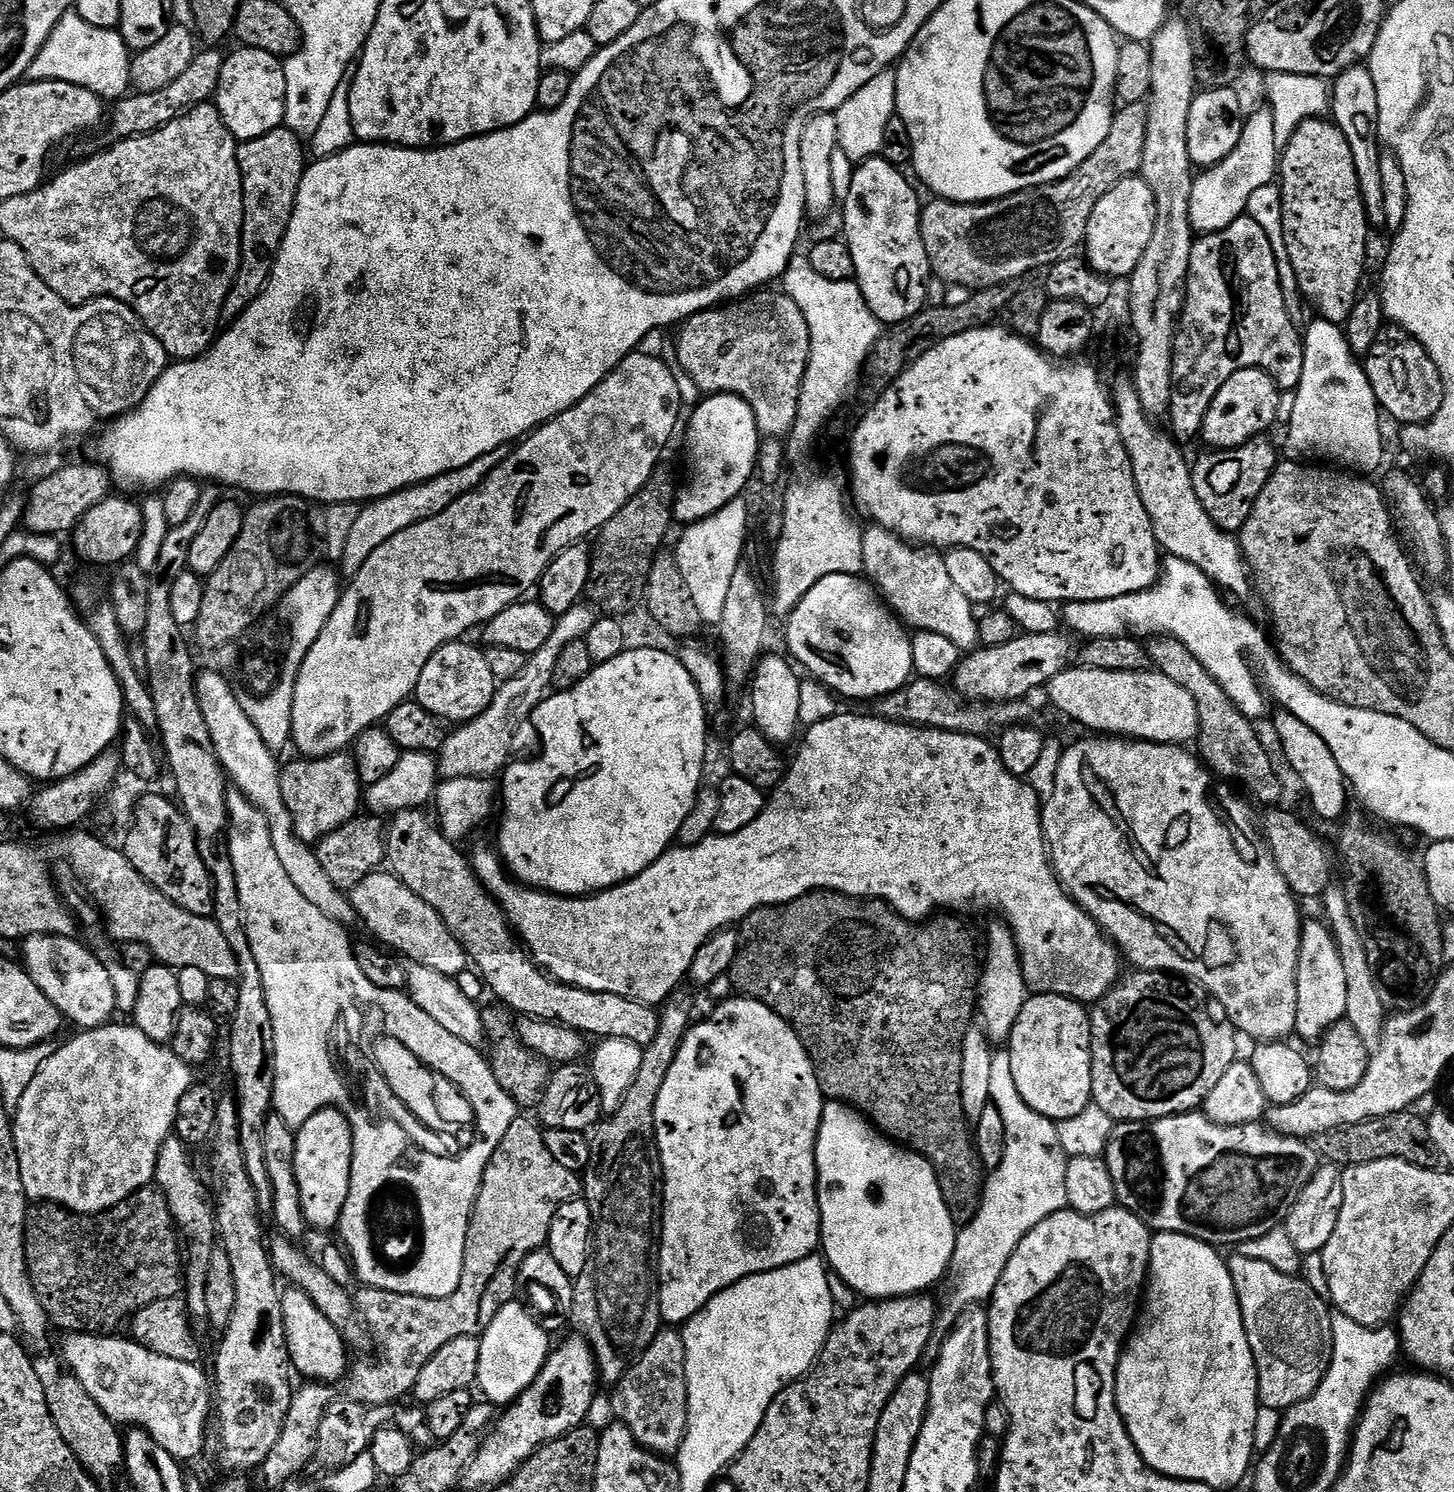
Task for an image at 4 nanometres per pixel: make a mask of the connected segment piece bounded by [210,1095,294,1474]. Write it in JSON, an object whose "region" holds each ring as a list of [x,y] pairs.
{"region":[[[221,1095],[218,1099],[218,1122],[216,1123],[216,1135],[211,1141],[210,1149],[212,1148],[212,1174],[216,1178],[216,1192],[214,1188],[214,1211],[216,1213],[216,1226],[218,1229],[218,1240],[222,1245],[222,1250],[230,1258],[230,1266],[234,1266],[234,1284],[237,1287],[238,1302],[234,1304],[234,1314],[230,1318],[228,1327],[223,1329],[222,1336],[224,1341],[220,1344],[220,1349],[216,1352],[216,1376],[214,1372],[214,1396],[218,1401],[218,1416],[220,1412],[220,1444],[224,1449],[220,1452],[220,1464],[225,1468],[228,1474],[251,1474],[255,1473],[266,1462],[266,1458],[270,1458],[270,1450],[274,1450],[274,1446],[278,1442],[278,1438],[282,1434],[282,1426],[286,1422],[286,1414],[290,1410],[290,1402],[294,1395],[294,1383],[292,1384],[292,1376],[294,1377],[294,1369],[291,1360],[288,1358],[288,1347],[286,1347],[286,1334],[282,1326],[282,1298],[280,1297],[282,1288],[281,1285],[276,1285],[278,1281],[278,1273],[272,1266],[272,1253],[270,1251],[269,1241],[264,1241],[264,1224],[262,1213],[258,1206],[258,1198],[254,1190],[254,1182],[250,1182],[250,1174],[246,1174],[246,1158],[242,1158],[242,1142],[240,1141],[240,1130],[238,1124],[238,1110],[236,1109],[236,1101],[231,1095]]]}

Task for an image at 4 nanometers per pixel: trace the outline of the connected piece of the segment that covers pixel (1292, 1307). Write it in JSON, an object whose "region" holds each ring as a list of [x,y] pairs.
{"region":[[[1239,1254],[1229,1255],[1227,1262],[1230,1278],[1234,1278],[1246,1338],[1254,1354],[1259,1403],[1279,1410],[1293,1408],[1314,1394],[1328,1369],[1332,1338],[1329,1305],[1299,1275],[1287,1276],[1266,1262]]]}

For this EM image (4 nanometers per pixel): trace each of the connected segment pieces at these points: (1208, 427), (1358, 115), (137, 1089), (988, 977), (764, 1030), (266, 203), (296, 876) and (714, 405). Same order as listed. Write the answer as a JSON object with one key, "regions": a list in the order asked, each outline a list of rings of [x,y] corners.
{"regions":[[[[1261,368],[1238,370],[1238,374],[1230,374],[1230,378],[1226,378],[1222,390],[1218,390],[1214,402],[1210,402],[1210,410],[1206,412],[1200,436],[1212,450],[1249,444],[1263,437],[1264,431],[1277,423],[1281,399],[1280,388],[1270,373],[1263,372]]],[[[1366,66],[1348,68],[1335,77],[1330,88],[1330,116],[1346,134],[1350,154],[1354,154],[1354,170],[1358,174],[1358,186],[1362,194],[1368,223],[1373,229],[1386,229],[1386,201],[1382,195],[1382,145],[1378,134],[1378,90],[1374,78]]],[[[109,1022],[100,1028],[90,1028],[77,1031],[73,1040],[65,1042],[61,1048],[57,1047],[50,1058],[34,1074],[34,1082],[26,1086],[26,1094],[22,1094],[22,1102],[14,1109],[12,1116],[12,1133],[18,1150],[18,1166],[22,1170],[22,1186],[26,1190],[29,1201],[61,1204],[71,1212],[95,1214],[104,1212],[108,1208],[118,1206],[126,1198],[130,1198],[139,1188],[147,1188],[153,1183],[158,1162],[158,1150],[165,1147],[167,1136],[173,1135],[178,1114],[178,1102],[182,1102],[182,1094],[194,1083],[193,1069],[182,1058],[172,1052],[171,1047],[150,1042],[142,1030],[134,1026],[128,1028],[124,1024]]],[[[996,918],[988,928],[988,945],[982,948],[982,971],[978,976],[978,1020],[993,1045],[1003,1045],[1012,1037],[1018,1014],[1028,1001],[1030,989],[1024,981],[1020,951],[1007,920]]],[[[735,998],[720,1004],[709,1020],[693,1023],[684,1035],[674,1066],[658,1090],[658,1102],[654,1106],[656,1123],[656,1149],[660,1151],[660,1167],[664,1182],[664,1210],[660,1243],[658,1245],[658,1275],[660,1278],[660,1318],[665,1325],[683,1326],[694,1314],[698,1314],[723,1288],[737,1284],[742,1278],[759,1272],[769,1272],[813,1255],[821,1247],[820,1207],[816,1197],[816,1139],[820,1119],[824,1113],[826,1097],[820,1093],[814,1066],[808,1051],[796,1037],[796,1032],[774,1010],[762,1002],[747,998]]],[[[281,126],[261,137],[243,141],[236,149],[244,191],[244,221],[238,274],[230,294],[226,294],[220,315],[225,325],[231,326],[263,294],[268,279],[272,277],[274,262],[286,238],[286,230],[296,209],[298,190],[304,177],[306,148],[300,144],[303,144],[301,137]]],[[[204,671],[196,678],[196,697],[198,706],[202,706],[202,718],[206,718],[206,730],[210,730],[212,748],[220,759],[220,765],[234,785],[235,791],[242,793],[254,807],[262,810],[262,814],[268,819],[274,850],[277,851],[278,859],[286,869],[290,882],[294,882],[294,887],[302,893],[302,898],[318,906],[318,910],[322,910],[326,918],[345,926],[352,926],[352,923],[355,925],[358,917],[349,893],[330,882],[315,851],[298,838],[294,830],[294,818],[286,806],[286,798],[282,798],[281,761],[276,761],[277,753],[266,746],[258,726],[250,722],[241,697],[238,698],[232,693],[232,688],[222,673]]],[[[712,394],[701,399],[691,409],[692,417],[688,420],[688,488],[681,487],[676,494],[676,502],[672,505],[675,523],[680,526],[696,524],[699,520],[710,518],[721,512],[731,500],[741,499],[745,495],[744,487],[752,480],[752,472],[757,471],[760,459],[762,437],[756,425],[750,406],[741,396]]]]}

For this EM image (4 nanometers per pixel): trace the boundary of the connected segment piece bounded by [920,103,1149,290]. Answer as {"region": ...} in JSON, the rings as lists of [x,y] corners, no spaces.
{"region":[[[1147,103],[1124,104],[1113,115],[1110,134],[1082,162],[1082,166],[1053,184],[1043,184],[1041,188],[1028,188],[1025,192],[1015,192],[1013,196],[1004,196],[1000,200],[988,200],[984,204],[956,204],[952,200],[932,198],[920,210],[920,229],[922,242],[926,246],[926,254],[930,258],[932,275],[942,279],[949,286],[966,287],[971,290],[981,288],[999,288],[1011,285],[1011,280],[1032,272],[1035,268],[1047,269],[1057,260],[1065,259],[1069,254],[1081,247],[1086,234],[1086,226],[1090,222],[1090,214],[1094,214],[1094,206],[1118,186],[1127,176],[1135,176],[1142,166],[1142,152],[1146,150],[1146,126],[1148,122]]]}

